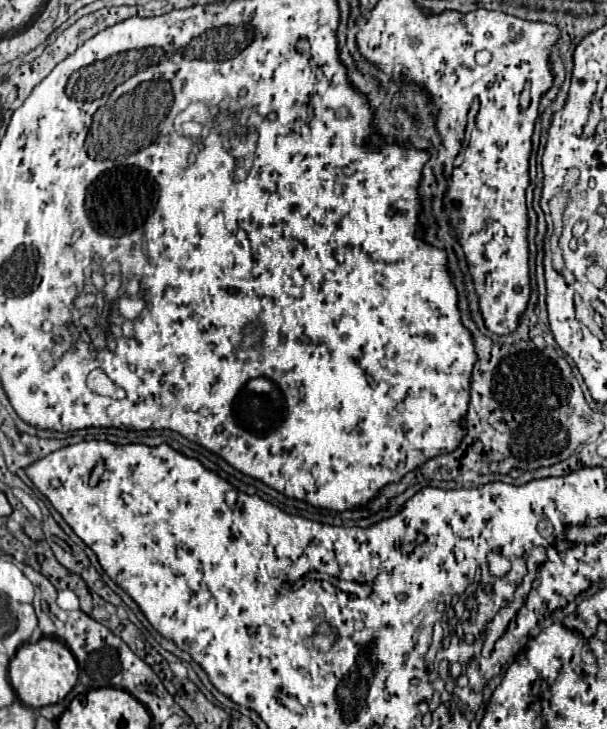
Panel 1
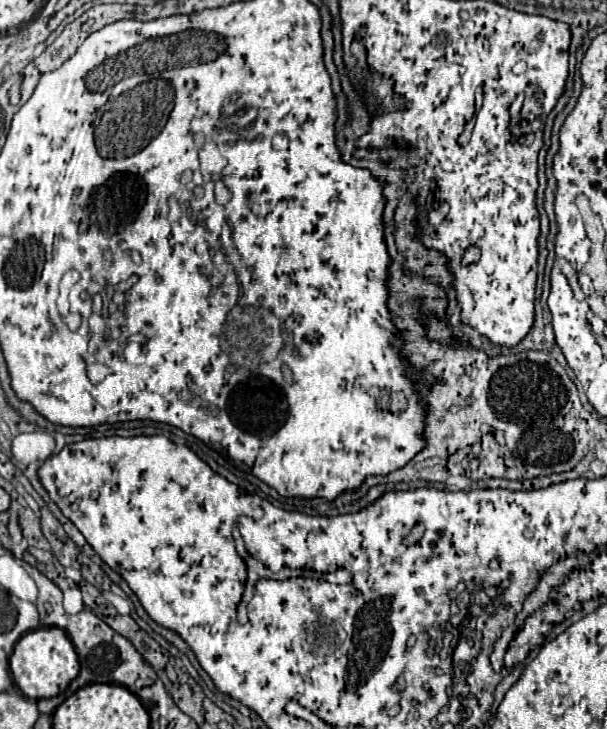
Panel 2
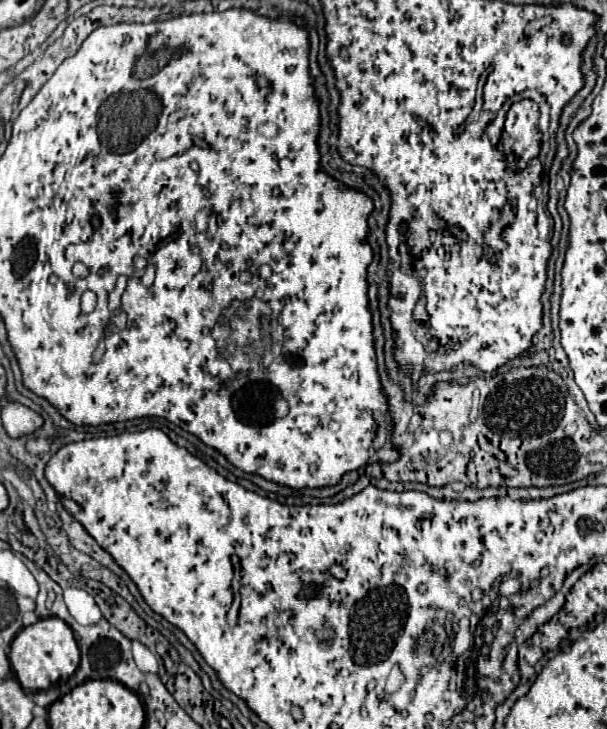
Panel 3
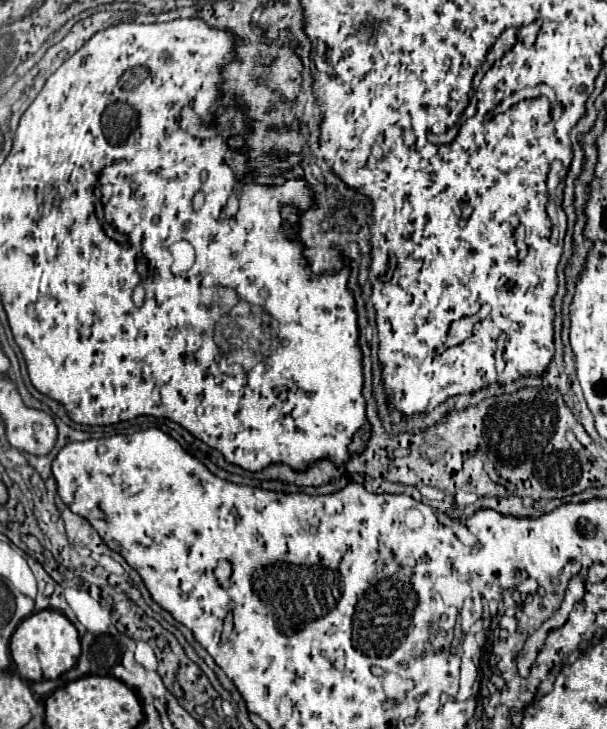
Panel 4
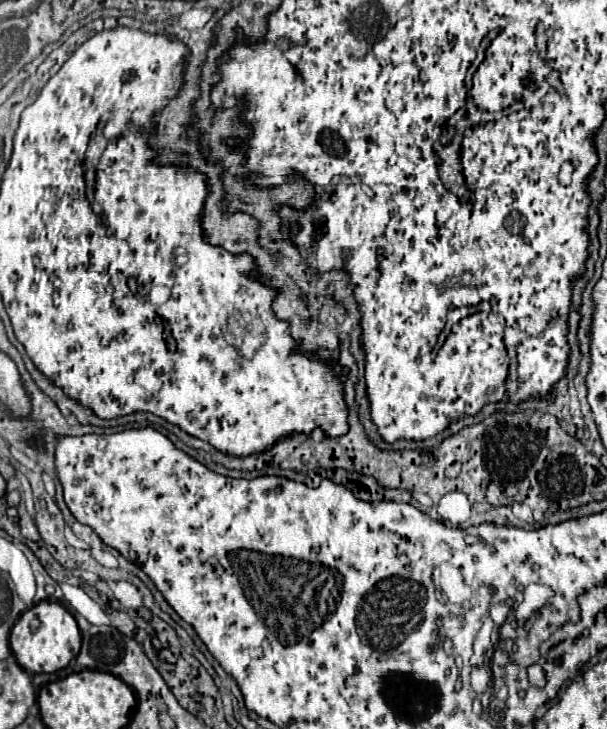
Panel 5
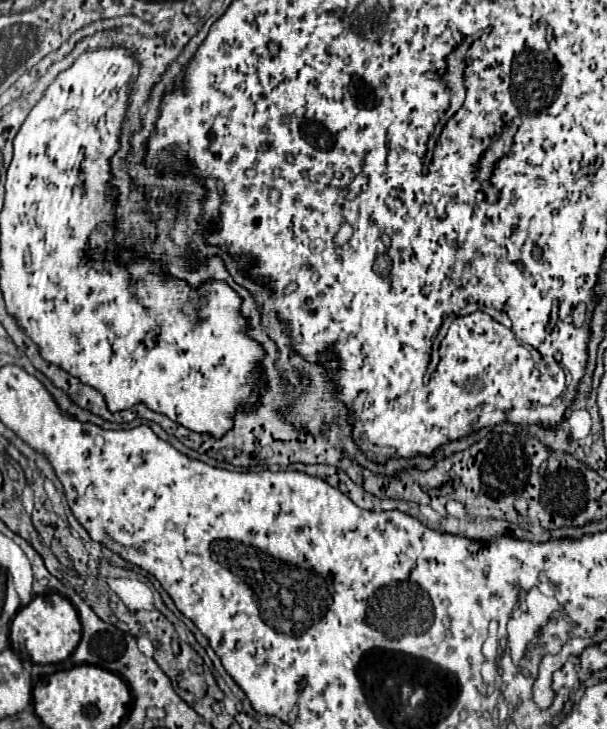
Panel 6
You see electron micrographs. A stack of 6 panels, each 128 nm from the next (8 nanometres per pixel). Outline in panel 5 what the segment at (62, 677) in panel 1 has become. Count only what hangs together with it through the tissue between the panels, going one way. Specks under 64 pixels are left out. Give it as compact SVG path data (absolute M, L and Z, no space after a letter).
M42 600L26 610L14 624L10 632L10 648L24 670L32 674L56 672L68 666L68 662L80 652L80 628L74 616L60 602Z

